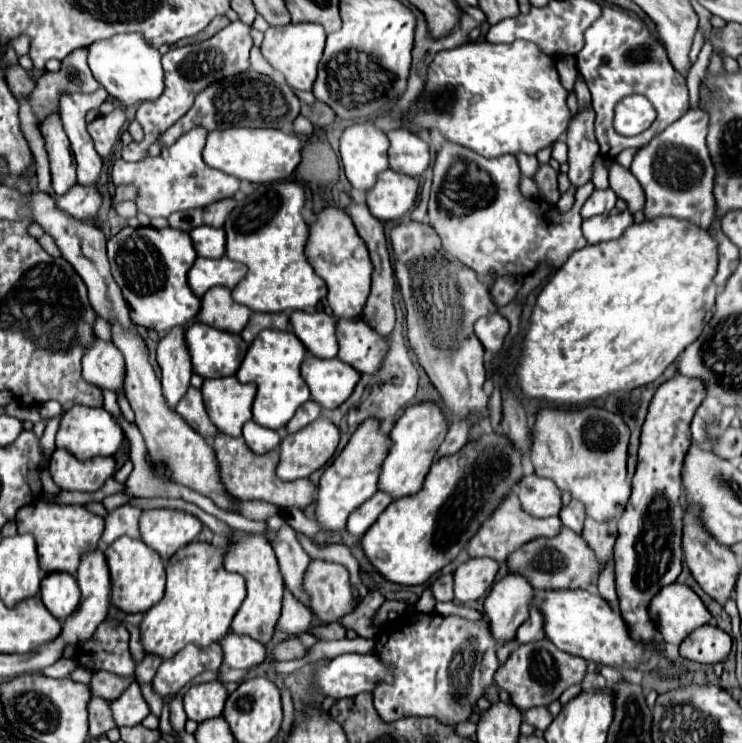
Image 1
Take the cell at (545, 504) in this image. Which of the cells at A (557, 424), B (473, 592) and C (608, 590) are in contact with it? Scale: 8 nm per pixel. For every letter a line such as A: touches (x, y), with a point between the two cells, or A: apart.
A: touches (551, 481)
B: apart
C: apart

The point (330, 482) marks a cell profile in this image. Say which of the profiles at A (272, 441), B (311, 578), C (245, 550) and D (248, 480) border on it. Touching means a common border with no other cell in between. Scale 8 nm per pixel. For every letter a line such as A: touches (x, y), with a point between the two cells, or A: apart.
A: apart
B: apart
C: apart
D: touches (314, 494)

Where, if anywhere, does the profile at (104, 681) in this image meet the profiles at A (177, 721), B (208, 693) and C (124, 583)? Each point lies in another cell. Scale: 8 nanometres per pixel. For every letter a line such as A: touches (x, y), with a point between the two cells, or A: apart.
A: apart
B: apart
C: apart

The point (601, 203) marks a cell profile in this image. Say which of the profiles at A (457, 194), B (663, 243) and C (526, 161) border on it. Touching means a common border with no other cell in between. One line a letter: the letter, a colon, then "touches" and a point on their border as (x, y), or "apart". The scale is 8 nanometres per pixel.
A: touches (583, 204)
B: apart
C: apart

